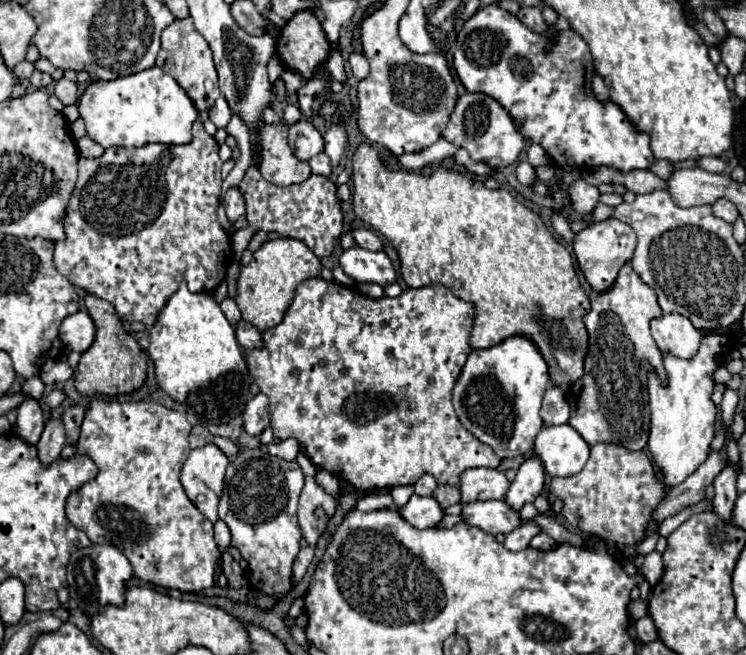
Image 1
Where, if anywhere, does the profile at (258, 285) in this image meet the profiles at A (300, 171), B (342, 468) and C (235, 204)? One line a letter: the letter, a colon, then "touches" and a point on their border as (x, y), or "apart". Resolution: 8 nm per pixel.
A: apart
B: touches (291, 302)
C: apart

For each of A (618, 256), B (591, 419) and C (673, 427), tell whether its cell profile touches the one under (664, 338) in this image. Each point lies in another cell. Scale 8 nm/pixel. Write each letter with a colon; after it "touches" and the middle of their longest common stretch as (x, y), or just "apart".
A: apart
B: touches (651, 332)
C: touches (685, 357)

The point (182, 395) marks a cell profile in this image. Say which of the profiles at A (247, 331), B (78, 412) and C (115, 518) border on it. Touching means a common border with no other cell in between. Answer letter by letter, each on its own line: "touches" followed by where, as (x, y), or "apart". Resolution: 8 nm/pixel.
A: touches (237, 340)
B: apart
C: touches (187, 417)

